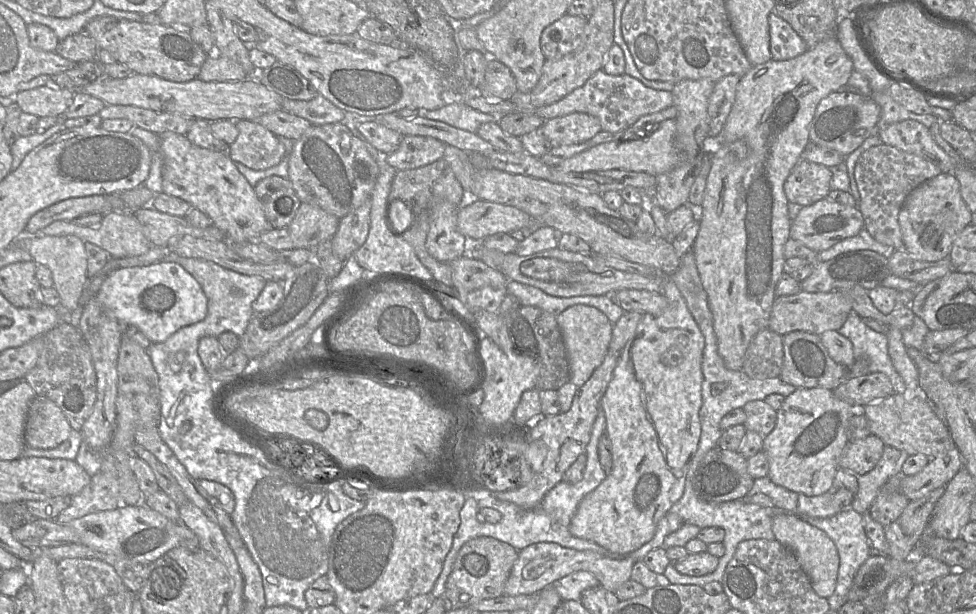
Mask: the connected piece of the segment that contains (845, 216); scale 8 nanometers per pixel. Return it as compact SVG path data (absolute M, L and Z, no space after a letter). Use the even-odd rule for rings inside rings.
M824 198L809 206L803 206L791 222L789 237L819 253L843 239L855 236L863 227L863 216L857 207L843 205Z

